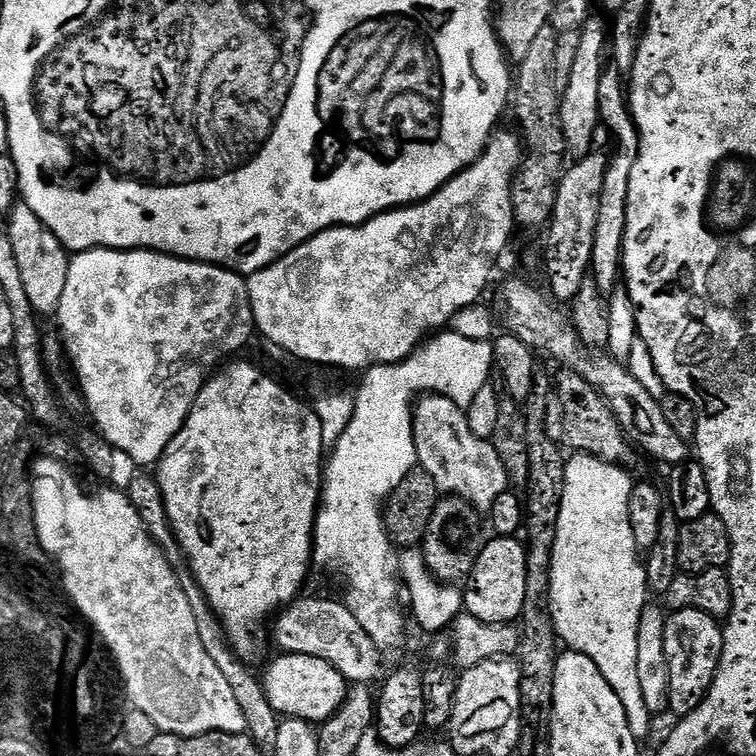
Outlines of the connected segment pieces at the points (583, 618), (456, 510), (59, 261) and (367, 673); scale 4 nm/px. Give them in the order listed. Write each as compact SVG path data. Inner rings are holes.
M577 453L573 457L566 462L562 509L559 510L550 570L551 612L556 634L565 647L584 653L594 661L622 702L631 734L636 740L644 742L650 734L653 719L644 701L637 675L638 626L641 614L648 605L650 591L646 567L640 560L638 562L640 549L634 540L633 526L629 520L629 500L635 483L621 465L606 463L584 453Z
M448 496L437 503L427 534L422 541L422 551L429 572L437 580L447 584L456 584L471 575L478 554L486 543L486 535L484 536L481 526L484 527L481 511L460 497Z
M23 202L17 203L7 217L10 240L14 244L14 255L18 260L19 273L26 288L30 306L41 317L59 313L62 302L62 290L66 290L66 274L68 273L69 253L60 239L49 230L44 223Z
M299 597L283 609L275 619L274 638L280 650L289 655L322 658L343 674L352 684L373 683L380 674L382 664L374 660L376 647L373 639L363 630L347 603L330 598Z

